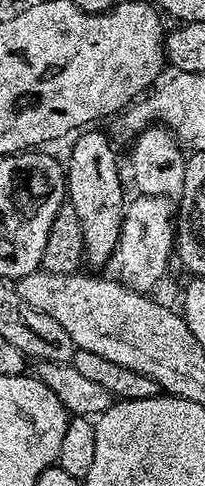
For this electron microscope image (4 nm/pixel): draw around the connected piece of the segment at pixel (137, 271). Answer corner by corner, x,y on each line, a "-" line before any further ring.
136,195
134,199
123,210
123,225
117,249
117,276
128,288
147,294
166,274
167,263
173,260
173,249
177,244
177,208
170,196

